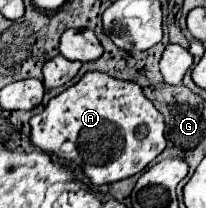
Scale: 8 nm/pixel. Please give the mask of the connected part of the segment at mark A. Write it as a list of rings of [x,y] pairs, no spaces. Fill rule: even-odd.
[[[98,71],[86,73],[76,85],[68,87],[66,91],[50,99],[46,109],[30,119],[30,125],[32,125],[32,143],[36,147],[82,167],[82,171],[92,181],[92,185],[116,183],[120,179],[126,179],[144,171],[166,147],[164,117],[152,105],[152,101],[144,97],[138,83],[120,81]]]

